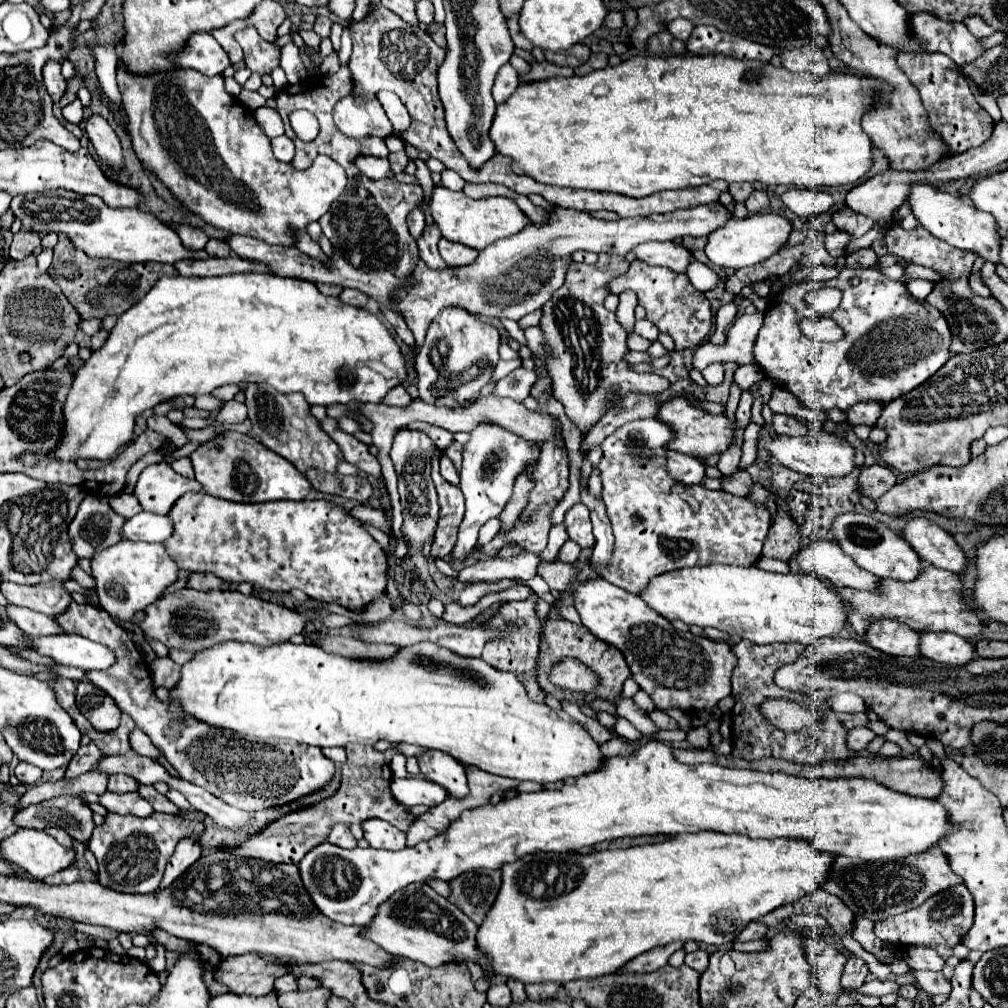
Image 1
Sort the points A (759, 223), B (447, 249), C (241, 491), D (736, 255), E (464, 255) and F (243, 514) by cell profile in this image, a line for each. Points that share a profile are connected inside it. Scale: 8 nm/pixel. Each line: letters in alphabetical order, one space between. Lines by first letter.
A D
B E
C
F

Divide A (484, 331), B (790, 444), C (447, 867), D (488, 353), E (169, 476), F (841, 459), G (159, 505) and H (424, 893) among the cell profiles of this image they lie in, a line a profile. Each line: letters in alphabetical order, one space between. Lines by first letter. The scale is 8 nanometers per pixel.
A D
B F
C
E G
H

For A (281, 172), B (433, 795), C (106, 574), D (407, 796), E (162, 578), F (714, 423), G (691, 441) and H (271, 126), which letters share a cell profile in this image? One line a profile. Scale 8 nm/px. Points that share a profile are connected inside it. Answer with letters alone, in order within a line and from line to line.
A
B D
C E
F G
H

